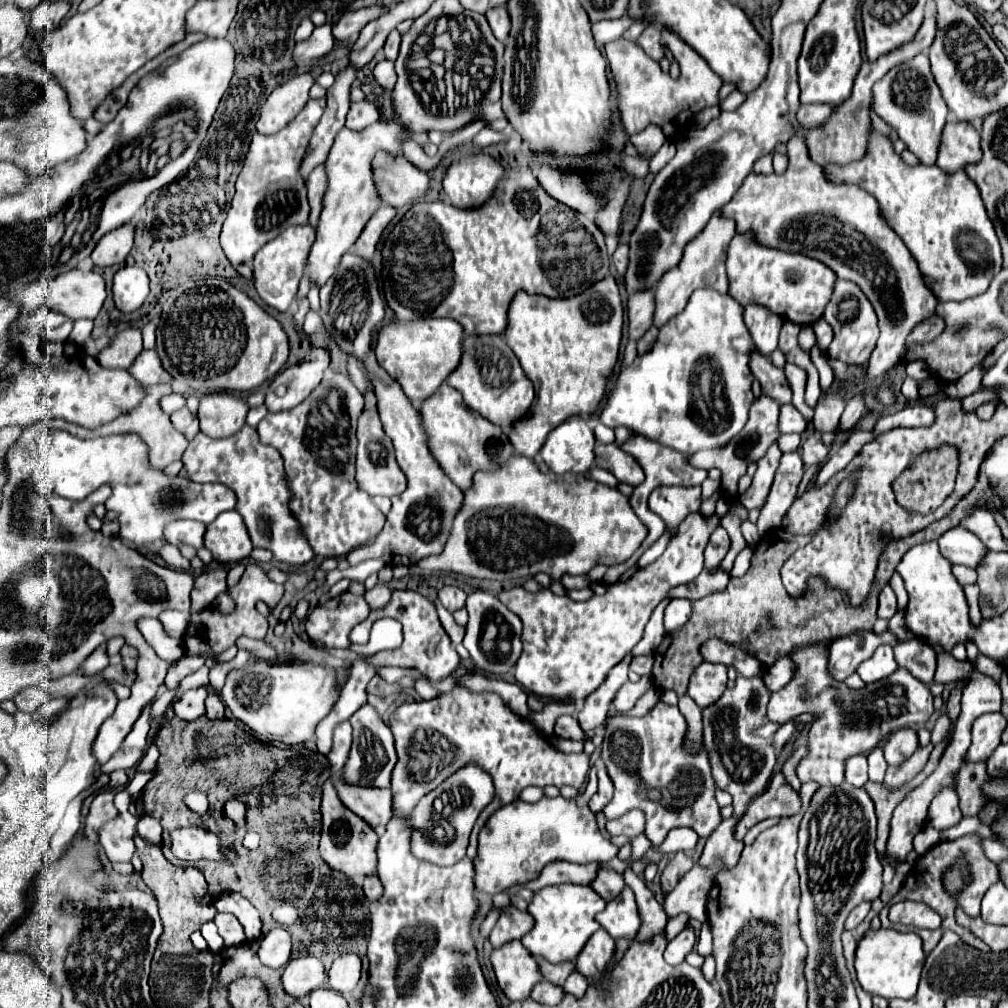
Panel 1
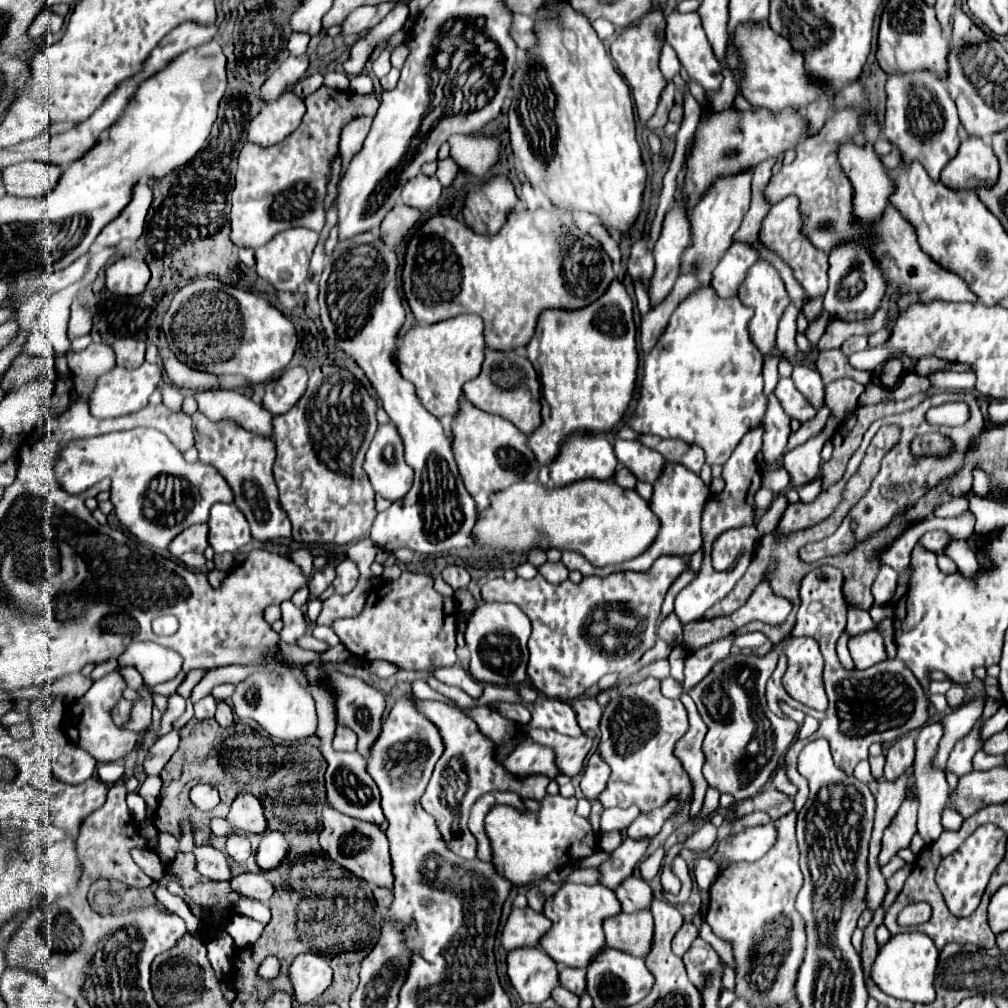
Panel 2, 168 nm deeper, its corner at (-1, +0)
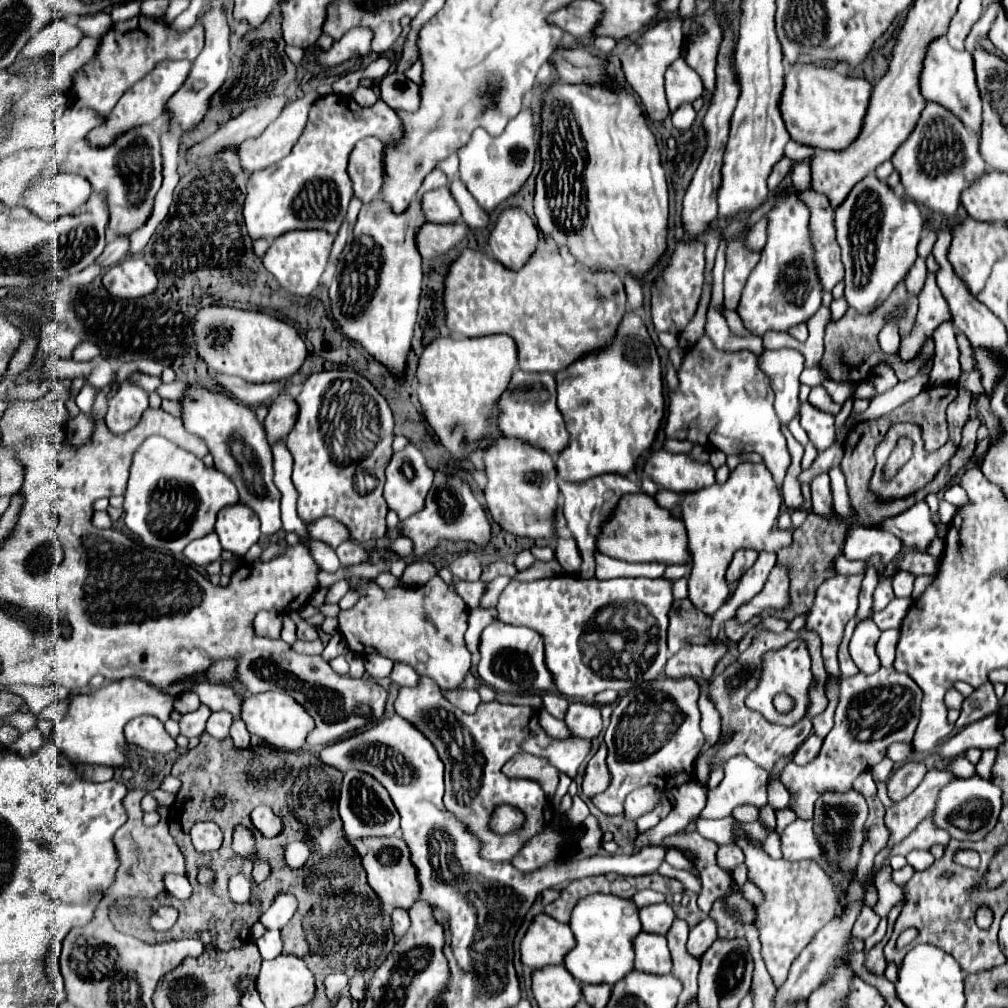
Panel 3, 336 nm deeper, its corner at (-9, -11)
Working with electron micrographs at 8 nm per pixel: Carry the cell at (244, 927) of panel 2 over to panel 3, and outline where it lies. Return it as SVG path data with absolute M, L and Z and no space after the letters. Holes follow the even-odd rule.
M268 930L258 942L256 942L260 954L264 960L272 960L282 954L282 938L278 930Z

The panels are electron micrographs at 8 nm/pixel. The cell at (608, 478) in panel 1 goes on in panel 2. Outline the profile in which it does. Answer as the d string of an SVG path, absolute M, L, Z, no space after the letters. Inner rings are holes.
M618 469L612 479L614 479L618 485L628 487L628 489L634 489L634 485L636 485L636 477L634 477L628 469Z

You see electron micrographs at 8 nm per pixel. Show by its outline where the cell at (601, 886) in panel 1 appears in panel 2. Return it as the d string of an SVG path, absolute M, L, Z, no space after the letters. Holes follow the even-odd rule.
M630 877L622 887L614 889L614 895L622 903L622 911L634 913L638 909L648 909L652 901L652 889L650 885L640 877Z

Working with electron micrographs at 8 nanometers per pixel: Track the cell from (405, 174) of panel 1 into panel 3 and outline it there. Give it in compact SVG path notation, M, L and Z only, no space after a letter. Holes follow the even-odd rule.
M440 186L438 190L424 194L422 212L428 218L428 222L436 224L450 224L460 218L460 208L452 198L448 186Z

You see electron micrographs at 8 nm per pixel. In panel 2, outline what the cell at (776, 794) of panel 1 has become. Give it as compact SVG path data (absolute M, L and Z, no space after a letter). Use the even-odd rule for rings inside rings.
M768 787L768 789L760 791L756 797L750 797L750 799L746 799L746 801L740 801L740 803L736 805L736 809L734 809L734 819L732 819L732 823L734 823L736 819L748 815L748 813L754 813L754 811L766 811L766 813L772 817L772 821L776 821L778 817L790 813L792 809L794 809L792 797L784 795L782 791L778 791L778 789L774 789L774 787Z

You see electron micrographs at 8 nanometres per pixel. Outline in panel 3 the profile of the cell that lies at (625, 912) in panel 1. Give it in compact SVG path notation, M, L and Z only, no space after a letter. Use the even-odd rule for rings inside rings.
M640 932L634 940L636 968L646 974L670 974L672 958L664 936Z

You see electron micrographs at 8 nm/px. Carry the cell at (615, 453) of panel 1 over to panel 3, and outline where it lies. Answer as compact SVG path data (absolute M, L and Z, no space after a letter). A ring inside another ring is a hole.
M654 452L644 464L644 472L664 490L692 492L716 482L712 464L694 462L688 454Z

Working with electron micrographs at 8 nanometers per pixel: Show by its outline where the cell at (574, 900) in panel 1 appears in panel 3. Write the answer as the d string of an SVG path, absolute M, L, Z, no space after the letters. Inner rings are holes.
M590 894L582 898L572 910L570 928L576 936L576 948L572 948L564 966L580 984L610 984L626 978L634 970L634 938L640 934L638 906L626 898L614 898L608 894Z

